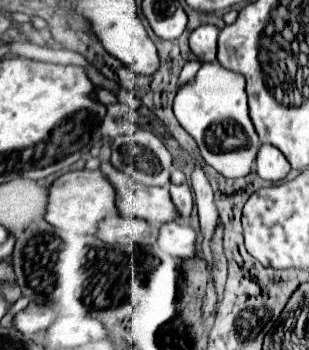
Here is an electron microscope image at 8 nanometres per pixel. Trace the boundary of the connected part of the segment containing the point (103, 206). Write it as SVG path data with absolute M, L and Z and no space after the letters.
M72 170L72 172L62 174L50 186L46 218L54 226L66 224L72 230L78 230L84 234L94 234L102 220L106 220L108 216L114 216L118 212L116 200L118 200L118 194L116 194L114 186L108 182L108 178L100 170Z

